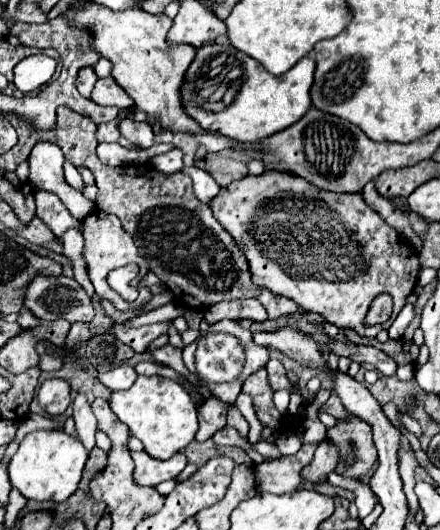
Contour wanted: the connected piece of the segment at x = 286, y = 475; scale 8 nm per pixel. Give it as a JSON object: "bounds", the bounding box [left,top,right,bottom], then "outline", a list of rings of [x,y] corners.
{"bounds":[255,444,319,494],"outline":[[[303,444],[303,448],[293,454],[285,456],[281,460],[271,460],[255,466],[255,478],[257,488],[261,492],[273,492],[273,494],[287,494],[299,490],[301,484],[301,468],[311,462],[313,452],[319,444]]]}

